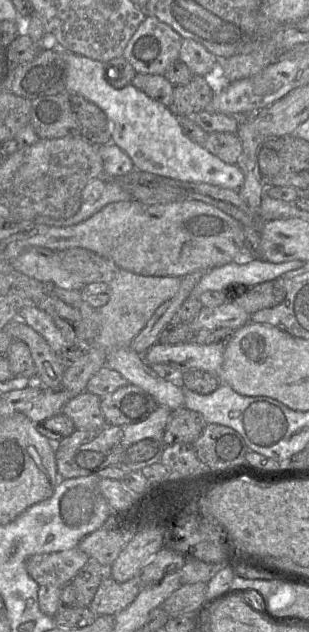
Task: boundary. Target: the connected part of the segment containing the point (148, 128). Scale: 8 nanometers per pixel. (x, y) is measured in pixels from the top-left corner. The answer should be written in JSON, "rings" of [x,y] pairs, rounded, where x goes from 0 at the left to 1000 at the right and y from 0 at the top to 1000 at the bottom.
{"rings":[[[191,71],[188,84],[210,98],[210,146],[269,152],[340,179],[359,196],[359,226],[421,248],[437,269],[586,288],[667,290],[748,301],[780,297],[790,277],[777,266],[725,258],[605,218],[579,185],[547,169],[427,133],[392,141],[362,138],[343,122],[343,100],[249,87]]]}

